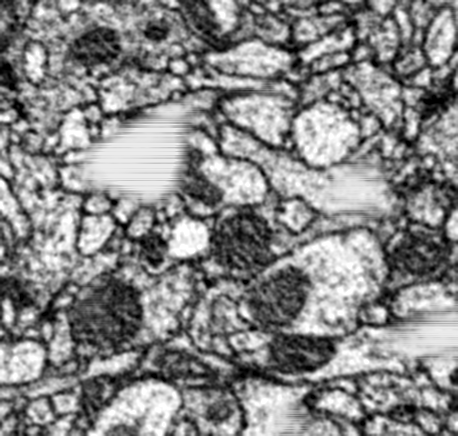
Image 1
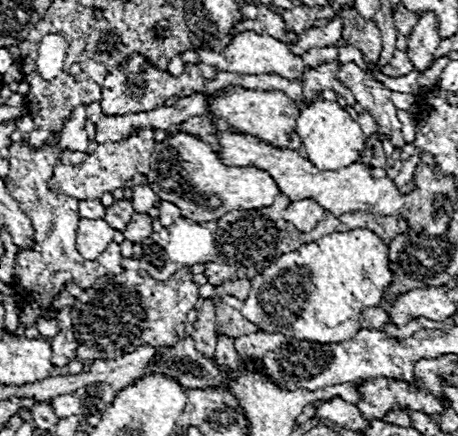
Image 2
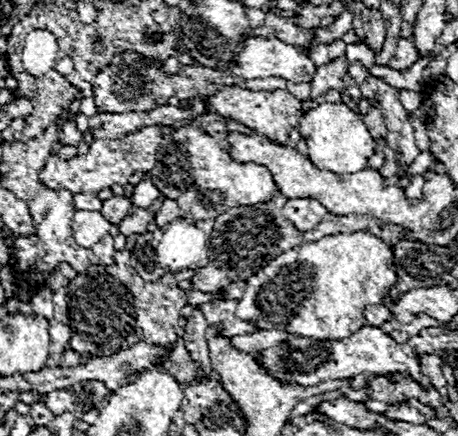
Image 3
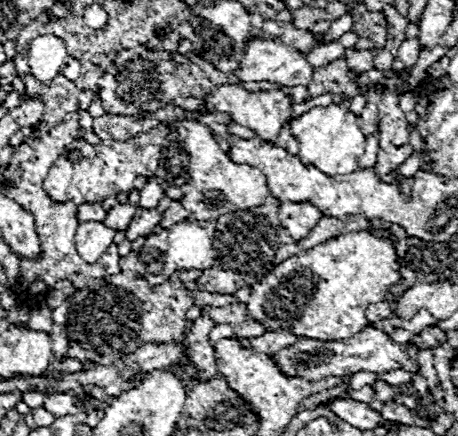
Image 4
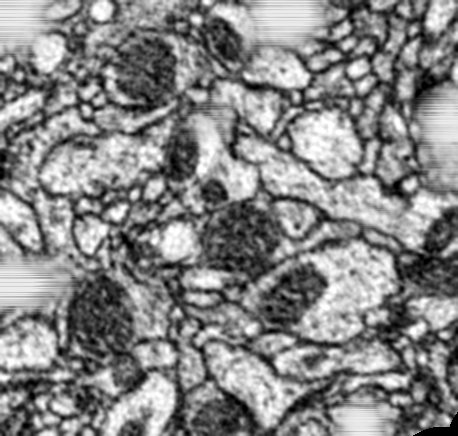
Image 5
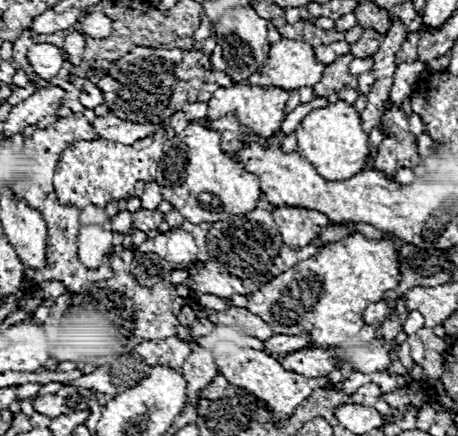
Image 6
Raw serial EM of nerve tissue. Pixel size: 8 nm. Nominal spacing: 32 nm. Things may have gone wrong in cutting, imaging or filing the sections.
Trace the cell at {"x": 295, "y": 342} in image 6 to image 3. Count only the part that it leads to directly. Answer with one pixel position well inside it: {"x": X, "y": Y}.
{"x": 264, "y": 339}

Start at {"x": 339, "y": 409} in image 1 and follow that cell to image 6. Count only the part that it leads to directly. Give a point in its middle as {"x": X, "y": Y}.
{"x": 359, "y": 419}

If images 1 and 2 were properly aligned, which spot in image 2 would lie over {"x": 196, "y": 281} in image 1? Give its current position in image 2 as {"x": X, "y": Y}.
{"x": 202, "y": 282}

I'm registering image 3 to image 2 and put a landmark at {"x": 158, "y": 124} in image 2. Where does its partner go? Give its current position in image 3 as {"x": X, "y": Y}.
{"x": 162, "y": 121}

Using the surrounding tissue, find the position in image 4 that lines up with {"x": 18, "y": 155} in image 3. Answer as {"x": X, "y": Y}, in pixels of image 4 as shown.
{"x": 25, "y": 160}

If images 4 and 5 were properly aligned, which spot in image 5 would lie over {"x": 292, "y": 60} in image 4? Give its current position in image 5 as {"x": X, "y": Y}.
{"x": 290, "y": 66}

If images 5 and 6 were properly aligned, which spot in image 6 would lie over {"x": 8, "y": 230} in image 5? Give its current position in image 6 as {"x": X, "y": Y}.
{"x": 10, "y": 242}

